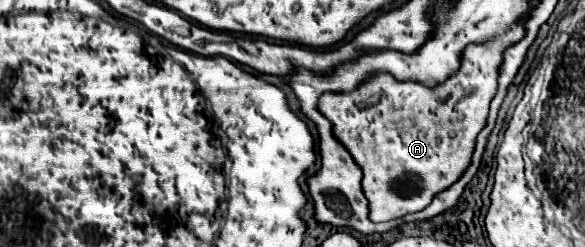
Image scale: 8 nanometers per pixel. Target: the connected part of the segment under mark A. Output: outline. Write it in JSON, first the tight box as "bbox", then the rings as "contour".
{"bbox":[320,26,524,222],"contour":[[[512,26],[512,30],[492,42],[486,44],[470,44],[464,50],[460,70],[448,78],[444,84],[436,88],[426,88],[416,82],[396,82],[388,74],[380,74],[350,94],[322,94],[320,110],[328,116],[334,124],[336,138],[348,148],[356,164],[364,170],[364,194],[370,202],[370,220],[372,222],[386,222],[410,212],[418,212],[444,188],[460,178],[464,166],[468,166],[476,134],[484,128],[488,106],[492,94],[496,94],[496,78],[498,66],[502,62],[502,50],[512,46],[524,36],[524,28]]]}

